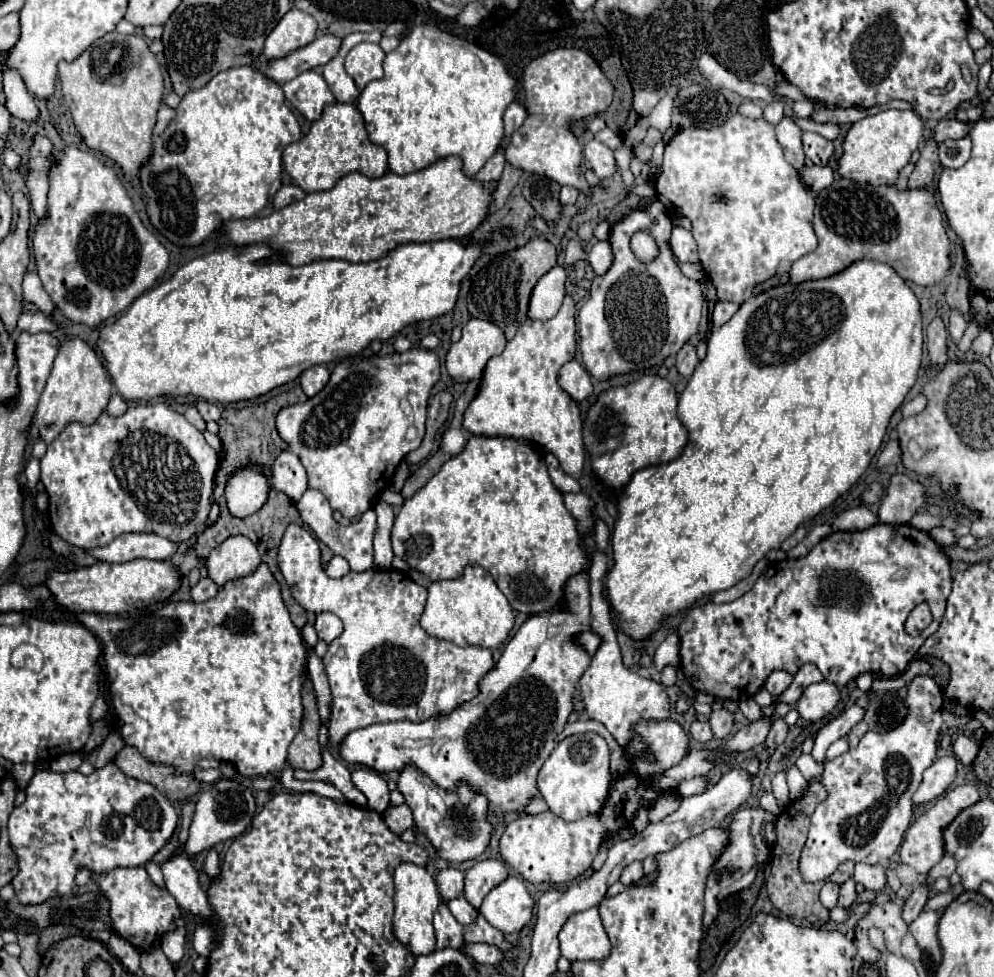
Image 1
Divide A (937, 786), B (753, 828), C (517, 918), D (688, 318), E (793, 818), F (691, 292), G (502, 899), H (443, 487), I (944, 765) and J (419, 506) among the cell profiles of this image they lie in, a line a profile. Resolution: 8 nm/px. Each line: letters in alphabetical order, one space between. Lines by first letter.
A I
B
C G
D F
E
H J

